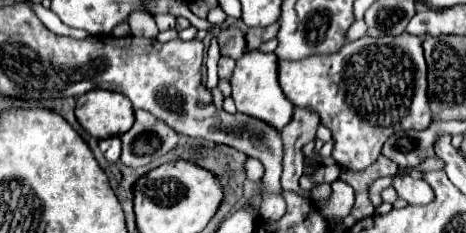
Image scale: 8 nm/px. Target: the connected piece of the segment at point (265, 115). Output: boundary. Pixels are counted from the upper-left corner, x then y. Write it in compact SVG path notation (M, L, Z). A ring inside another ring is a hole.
M246 50L242 58L236 60L236 68L230 78L232 86L232 98L236 102L236 110L250 114L258 120L264 120L266 124L282 130L290 120L294 112L294 104L284 96L284 92L278 86L278 58L276 54L264 54L260 50Z

